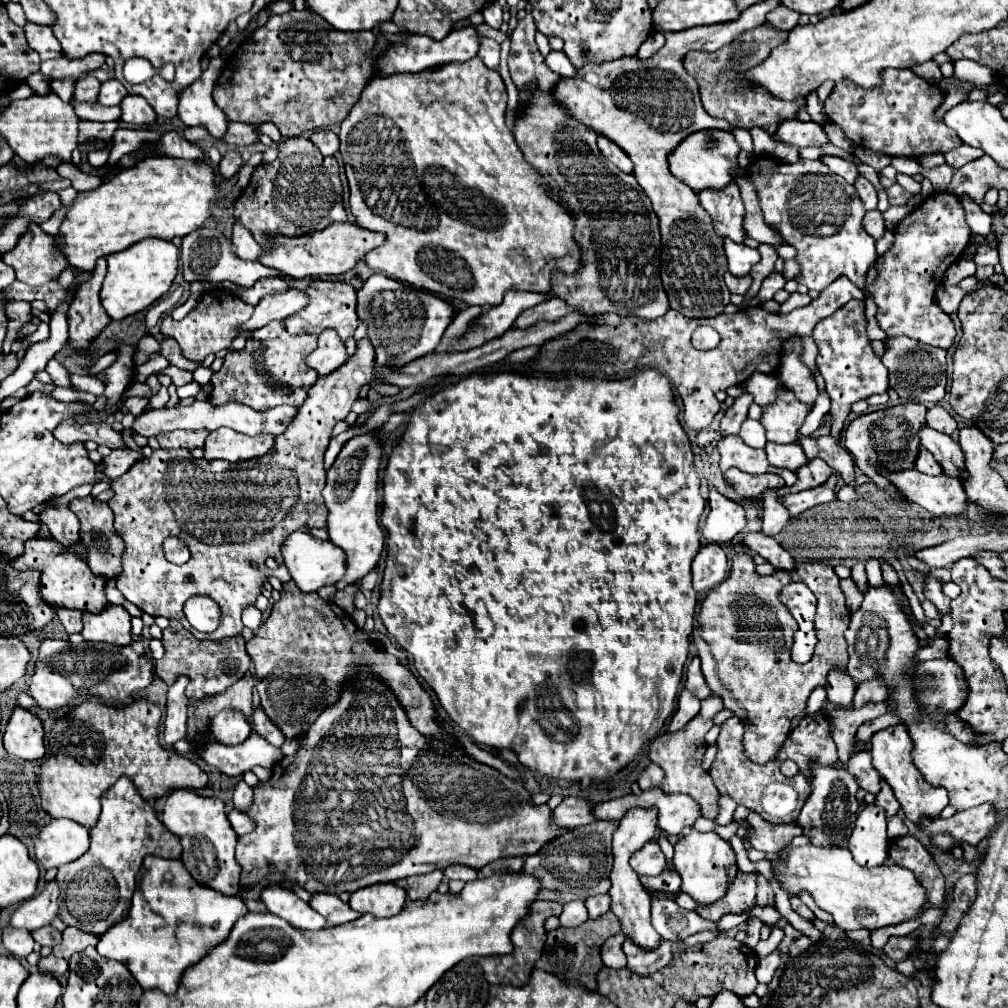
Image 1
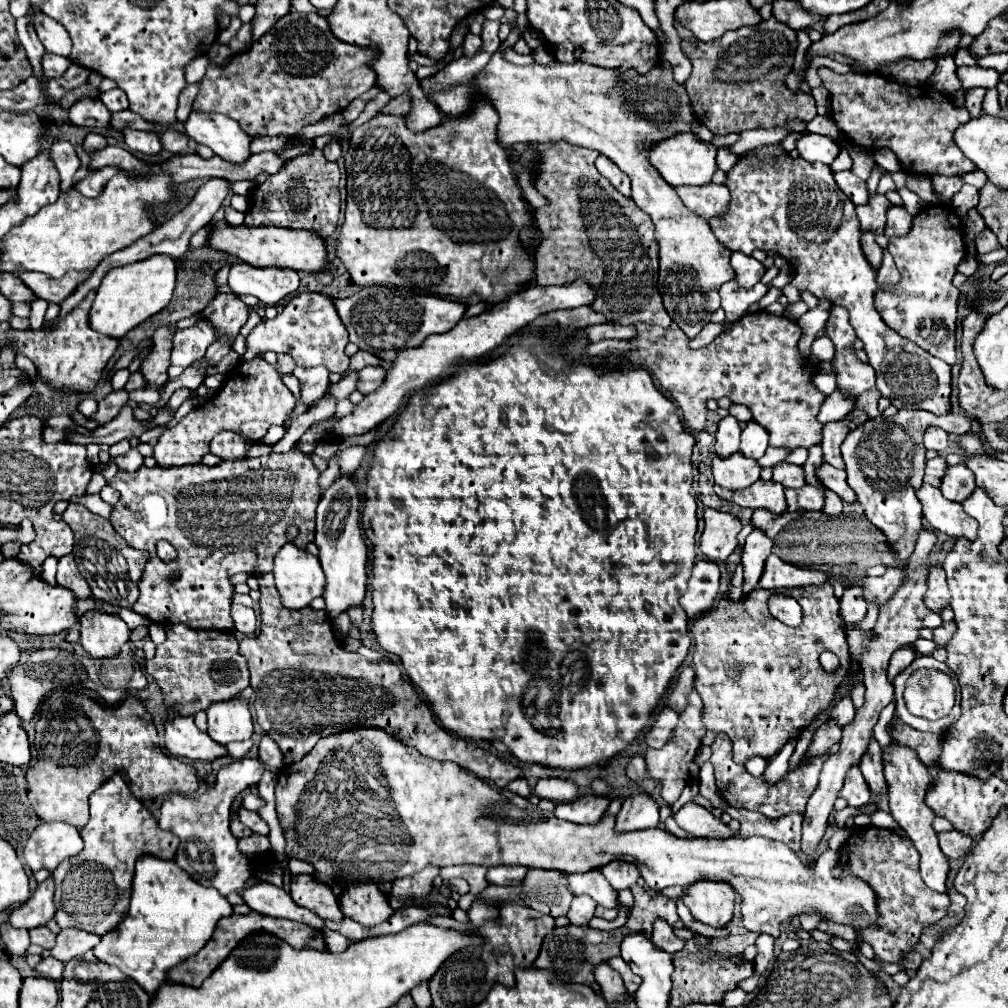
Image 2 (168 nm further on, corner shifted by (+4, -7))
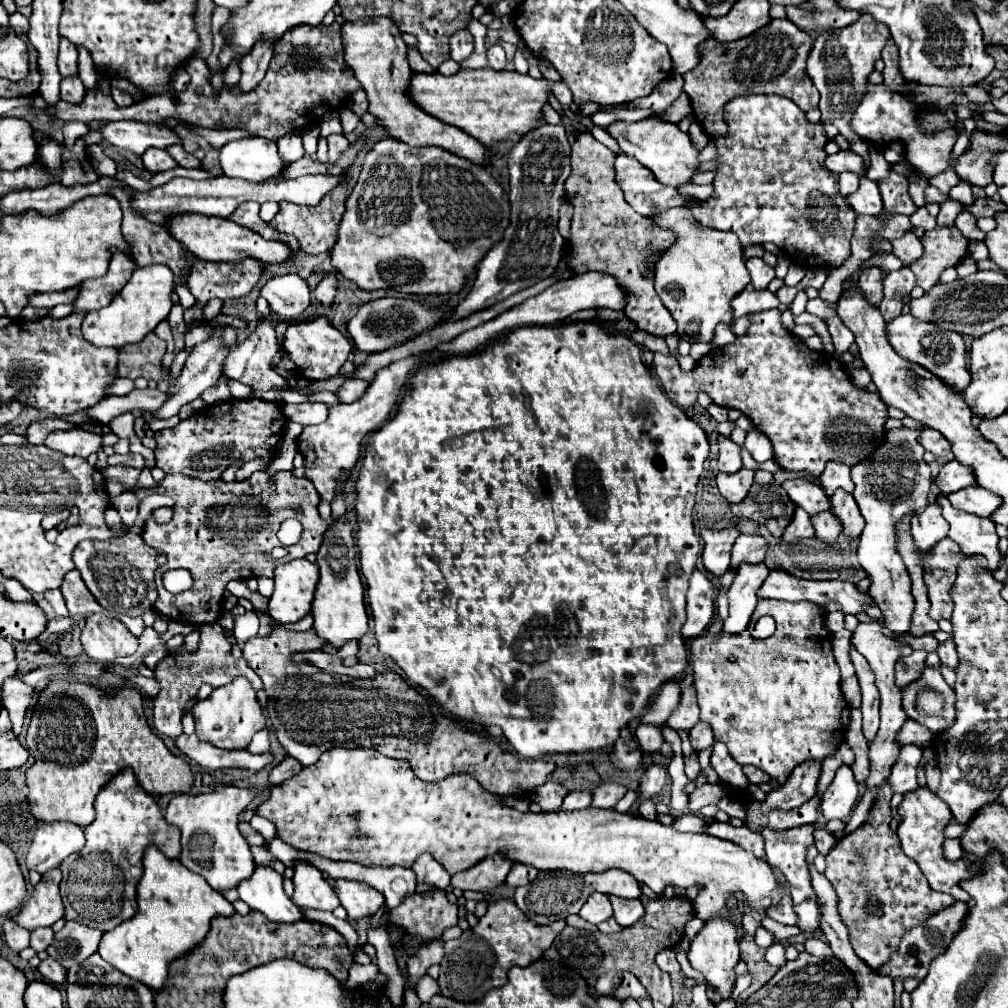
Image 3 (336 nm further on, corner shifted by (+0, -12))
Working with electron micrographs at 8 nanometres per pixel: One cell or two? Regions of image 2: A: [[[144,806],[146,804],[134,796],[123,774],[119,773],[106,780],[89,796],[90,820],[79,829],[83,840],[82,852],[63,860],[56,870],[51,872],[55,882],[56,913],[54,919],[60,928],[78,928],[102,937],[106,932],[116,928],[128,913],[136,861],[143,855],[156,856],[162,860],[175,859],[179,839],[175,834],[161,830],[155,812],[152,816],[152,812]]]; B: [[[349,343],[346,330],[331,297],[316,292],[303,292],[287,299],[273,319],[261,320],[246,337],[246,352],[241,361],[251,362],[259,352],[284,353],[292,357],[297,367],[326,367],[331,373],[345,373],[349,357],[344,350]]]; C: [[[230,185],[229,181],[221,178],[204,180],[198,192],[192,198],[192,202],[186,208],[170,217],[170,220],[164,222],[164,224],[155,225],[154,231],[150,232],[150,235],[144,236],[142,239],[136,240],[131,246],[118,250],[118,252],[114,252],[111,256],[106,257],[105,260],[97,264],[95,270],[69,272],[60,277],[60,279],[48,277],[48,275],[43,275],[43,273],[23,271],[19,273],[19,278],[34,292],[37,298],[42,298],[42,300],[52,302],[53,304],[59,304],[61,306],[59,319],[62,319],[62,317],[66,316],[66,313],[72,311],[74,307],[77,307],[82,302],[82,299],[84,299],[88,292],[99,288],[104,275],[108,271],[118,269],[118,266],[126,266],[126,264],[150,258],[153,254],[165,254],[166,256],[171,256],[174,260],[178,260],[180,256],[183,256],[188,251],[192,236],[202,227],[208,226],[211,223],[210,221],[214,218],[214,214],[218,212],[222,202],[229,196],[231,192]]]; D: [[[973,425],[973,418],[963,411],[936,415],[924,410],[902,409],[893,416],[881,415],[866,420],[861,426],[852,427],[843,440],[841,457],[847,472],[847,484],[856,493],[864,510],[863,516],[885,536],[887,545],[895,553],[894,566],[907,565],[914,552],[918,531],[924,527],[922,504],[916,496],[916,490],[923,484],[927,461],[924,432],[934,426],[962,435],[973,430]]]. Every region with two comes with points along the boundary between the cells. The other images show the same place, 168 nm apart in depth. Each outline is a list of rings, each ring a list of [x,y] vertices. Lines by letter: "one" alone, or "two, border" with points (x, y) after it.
A: one
B: one
C: two, border (93, 270), (77, 287), (59, 305)
D: one

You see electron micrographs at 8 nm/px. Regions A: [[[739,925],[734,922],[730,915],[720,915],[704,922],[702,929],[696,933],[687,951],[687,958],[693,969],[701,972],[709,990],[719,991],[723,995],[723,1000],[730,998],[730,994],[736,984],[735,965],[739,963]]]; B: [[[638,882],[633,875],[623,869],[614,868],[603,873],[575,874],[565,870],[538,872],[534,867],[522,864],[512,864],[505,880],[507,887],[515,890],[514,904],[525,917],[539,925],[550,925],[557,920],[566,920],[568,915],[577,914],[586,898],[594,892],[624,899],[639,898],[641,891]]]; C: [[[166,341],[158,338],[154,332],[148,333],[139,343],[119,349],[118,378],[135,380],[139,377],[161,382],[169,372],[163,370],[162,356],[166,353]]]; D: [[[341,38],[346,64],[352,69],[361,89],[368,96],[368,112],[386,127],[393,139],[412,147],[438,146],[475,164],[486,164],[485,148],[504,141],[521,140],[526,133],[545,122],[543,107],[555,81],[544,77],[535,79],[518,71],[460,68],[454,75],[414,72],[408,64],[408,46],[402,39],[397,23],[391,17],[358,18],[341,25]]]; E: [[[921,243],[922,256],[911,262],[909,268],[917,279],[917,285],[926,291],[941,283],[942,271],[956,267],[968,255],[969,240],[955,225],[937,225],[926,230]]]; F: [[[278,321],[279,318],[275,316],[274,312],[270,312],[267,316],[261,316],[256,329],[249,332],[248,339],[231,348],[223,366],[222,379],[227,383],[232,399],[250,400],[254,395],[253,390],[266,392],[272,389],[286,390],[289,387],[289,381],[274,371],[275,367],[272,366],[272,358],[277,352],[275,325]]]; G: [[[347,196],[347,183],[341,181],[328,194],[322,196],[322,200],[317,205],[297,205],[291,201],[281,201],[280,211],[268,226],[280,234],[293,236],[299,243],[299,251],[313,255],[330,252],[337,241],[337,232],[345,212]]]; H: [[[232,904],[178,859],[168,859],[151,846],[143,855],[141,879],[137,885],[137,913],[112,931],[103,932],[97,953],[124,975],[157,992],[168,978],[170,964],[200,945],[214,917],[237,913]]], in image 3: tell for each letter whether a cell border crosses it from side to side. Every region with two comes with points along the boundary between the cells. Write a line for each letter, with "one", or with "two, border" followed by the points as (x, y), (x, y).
A: one
B: two, border (539, 872), (529, 883), (515, 890)
C: one
D: two, border (413, 71), (409, 80), (408, 93), (410, 97), (427, 113), (467, 132), (485, 147)
E: one
F: two, border (222, 376), (240, 380), (252, 390)
G: one
H: one

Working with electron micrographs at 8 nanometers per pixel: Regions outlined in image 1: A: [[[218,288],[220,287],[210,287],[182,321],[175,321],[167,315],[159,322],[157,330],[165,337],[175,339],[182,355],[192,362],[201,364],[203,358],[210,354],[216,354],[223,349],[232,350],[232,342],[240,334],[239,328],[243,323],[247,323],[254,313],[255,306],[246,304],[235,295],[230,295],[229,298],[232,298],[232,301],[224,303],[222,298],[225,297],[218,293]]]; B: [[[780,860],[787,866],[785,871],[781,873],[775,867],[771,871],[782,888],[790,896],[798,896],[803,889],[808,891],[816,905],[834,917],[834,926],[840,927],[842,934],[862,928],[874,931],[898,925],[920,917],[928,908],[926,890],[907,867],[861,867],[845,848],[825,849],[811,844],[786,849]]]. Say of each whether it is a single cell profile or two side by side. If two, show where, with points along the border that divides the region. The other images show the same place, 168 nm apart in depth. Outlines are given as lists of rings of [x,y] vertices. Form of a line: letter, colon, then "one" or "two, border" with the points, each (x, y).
A: one
B: one

